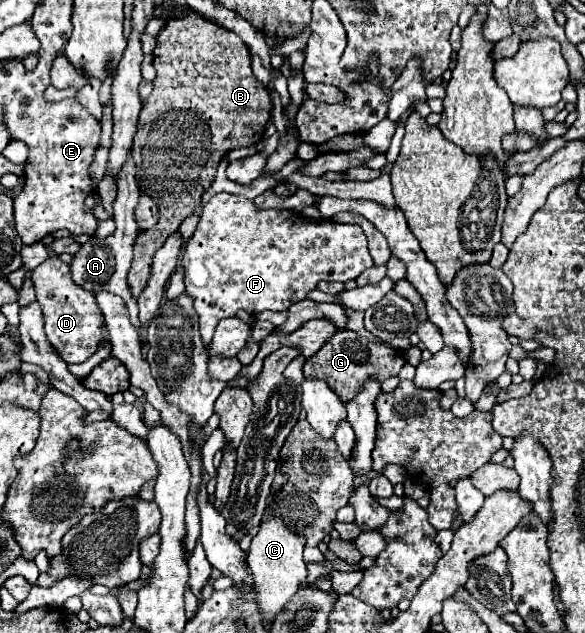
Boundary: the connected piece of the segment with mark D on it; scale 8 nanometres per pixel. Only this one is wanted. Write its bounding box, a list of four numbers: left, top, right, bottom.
[33,257,109,363]

